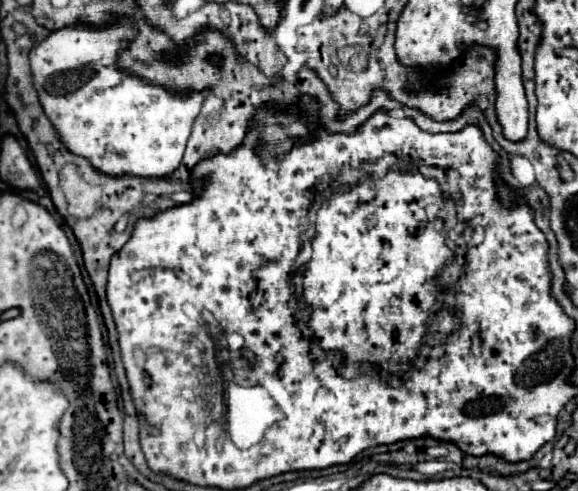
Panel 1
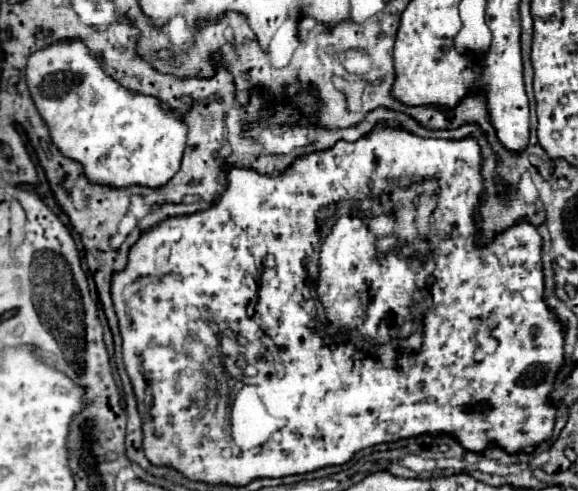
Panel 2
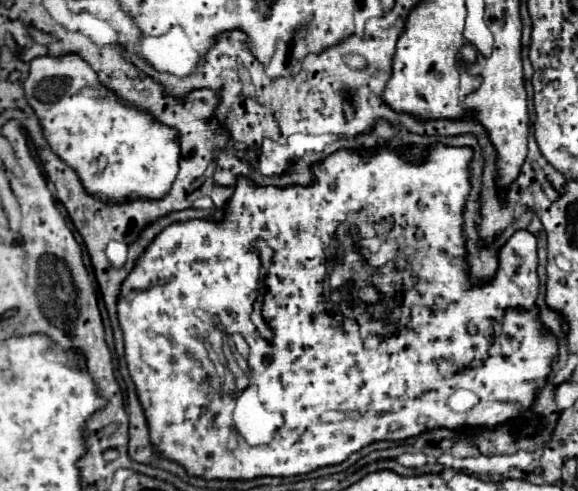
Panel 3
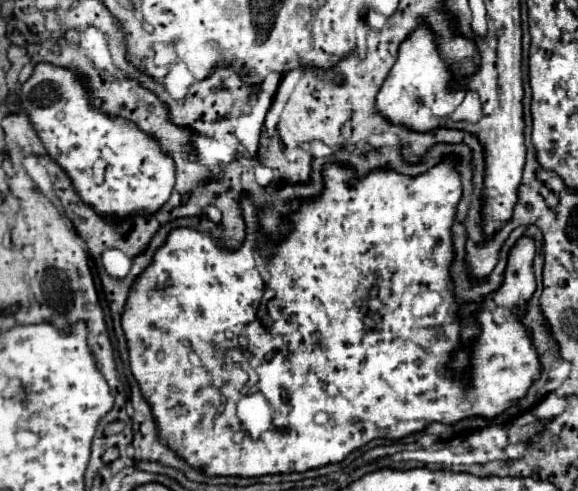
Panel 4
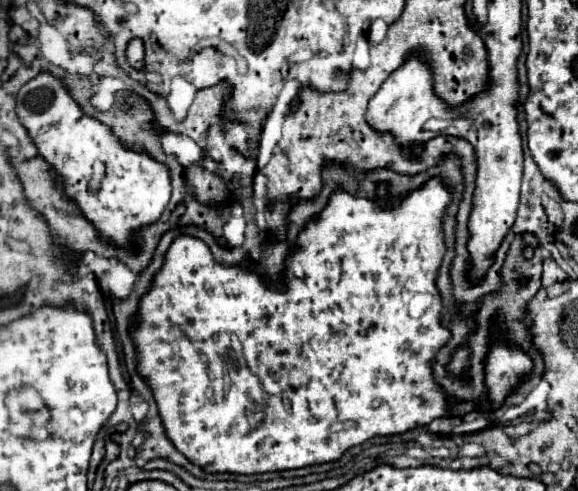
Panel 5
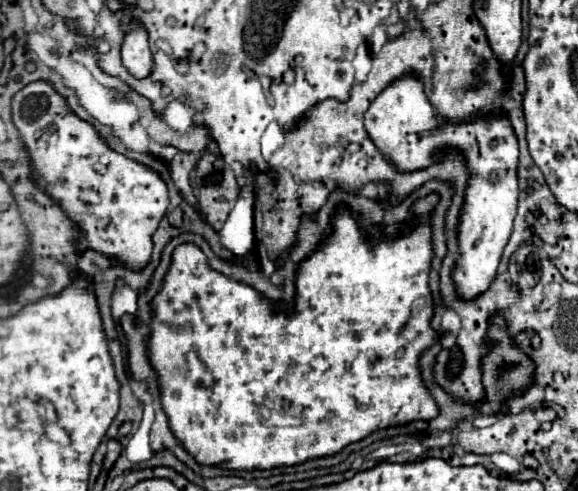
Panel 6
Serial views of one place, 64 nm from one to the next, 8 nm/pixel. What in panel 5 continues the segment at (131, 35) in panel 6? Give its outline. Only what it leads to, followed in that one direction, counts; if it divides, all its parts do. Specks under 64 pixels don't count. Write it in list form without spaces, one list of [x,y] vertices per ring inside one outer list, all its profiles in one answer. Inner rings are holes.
[[[132,40],[128,44],[128,62],[134,66],[134,68],[144,68],[144,46],[142,46],[142,40]]]

